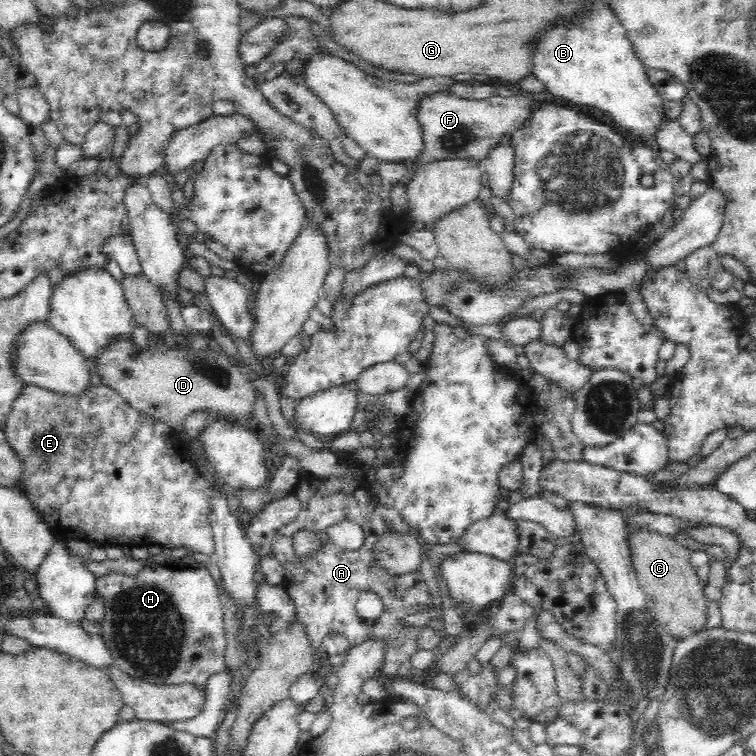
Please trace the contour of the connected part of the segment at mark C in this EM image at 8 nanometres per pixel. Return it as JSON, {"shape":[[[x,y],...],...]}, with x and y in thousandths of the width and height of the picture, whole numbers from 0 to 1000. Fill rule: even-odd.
{"shape":[[[839,704],[829,709],[835,721],[835,739],[849,780],[860,798],[860,810],[896,847],[909,845],[934,831],[934,796],[931,772],[925,769],[915,749],[914,729],[897,718],[888,708],[868,704]]]}

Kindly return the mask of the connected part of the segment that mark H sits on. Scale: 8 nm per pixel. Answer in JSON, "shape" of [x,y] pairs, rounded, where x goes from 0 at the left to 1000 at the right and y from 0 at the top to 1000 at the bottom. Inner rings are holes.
{"shape":[[[196,746],[179,763],[161,758],[128,763],[126,776],[128,791],[136,792],[139,800],[134,840],[146,858],[151,881],[161,890],[198,905],[254,902],[270,911],[276,894],[302,886],[296,876],[299,843],[295,795],[291,794],[290,776],[275,754]]]}

